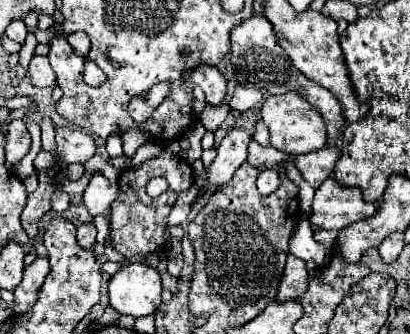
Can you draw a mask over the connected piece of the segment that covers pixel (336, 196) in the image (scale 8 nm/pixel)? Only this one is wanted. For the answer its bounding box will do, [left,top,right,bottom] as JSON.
[311,178,379,230]

